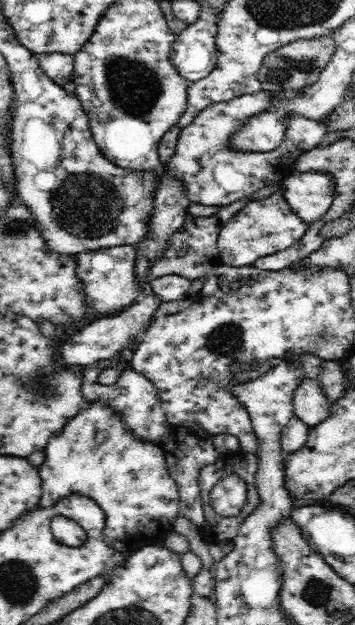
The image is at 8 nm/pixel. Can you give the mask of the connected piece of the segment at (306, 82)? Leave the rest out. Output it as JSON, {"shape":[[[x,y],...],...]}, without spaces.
{"shape":[[[320,37],[320,39],[298,39],[298,41],[292,41],[292,43],[284,45],[282,48],[267,53],[258,72],[261,89],[272,93],[278,92],[280,89],[299,90],[316,83],[322,70],[334,55],[335,48],[333,37]]]}

